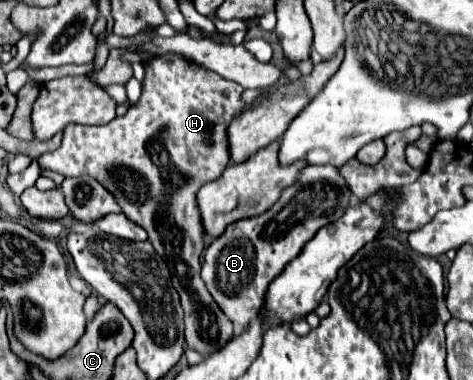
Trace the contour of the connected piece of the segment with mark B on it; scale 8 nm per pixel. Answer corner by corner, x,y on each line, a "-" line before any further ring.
306,166
298,180
282,190
270,210
228,224
224,234
212,240
204,252
202,280
236,328
244,328
248,320
258,316
268,282
284,270
286,262
300,254
302,246
322,226
338,220
346,212
350,198
348,182
336,166

